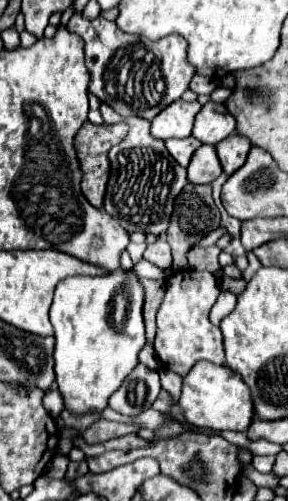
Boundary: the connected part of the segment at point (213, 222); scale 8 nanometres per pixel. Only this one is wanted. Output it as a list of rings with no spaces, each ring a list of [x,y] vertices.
[[[188,183],[182,193],[176,197],[174,203],[174,213],[170,219],[170,227],[168,227],[168,243],[172,247],[172,255],[174,255],[174,265],[172,269],[184,269],[184,265],[188,265],[188,251],[194,247],[194,243],[198,243],[202,237],[206,237],[210,231],[220,227],[220,211],[212,199],[212,189],[210,185],[192,185]]]

